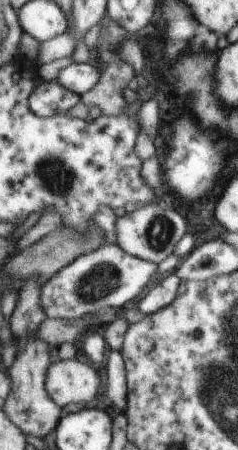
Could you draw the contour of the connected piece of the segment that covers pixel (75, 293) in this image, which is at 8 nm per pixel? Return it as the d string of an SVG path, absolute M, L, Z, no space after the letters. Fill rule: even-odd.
M106 244L55 273L41 290L41 306L48 317L63 320L81 319L87 314L98 315L108 311L113 313L125 302L131 303L143 294L145 286L157 277L157 265L125 252L121 246Z

